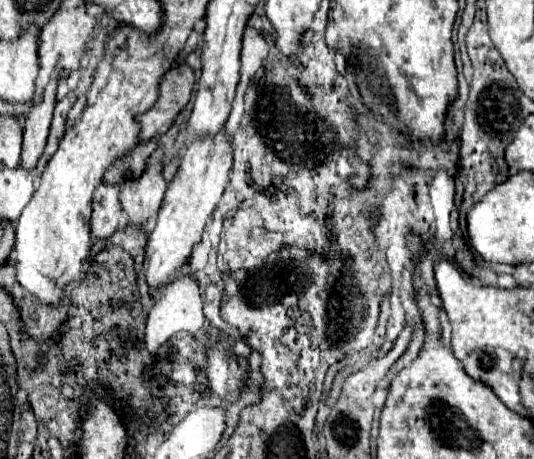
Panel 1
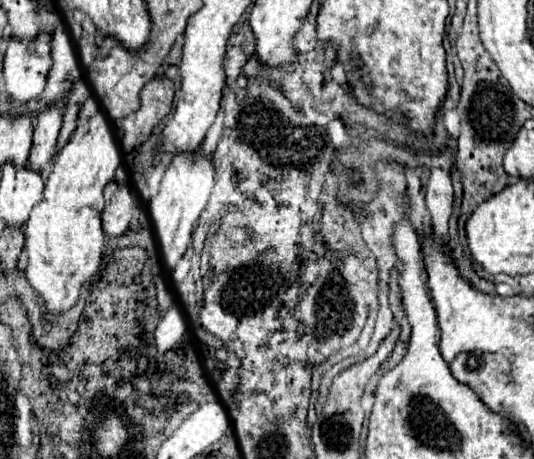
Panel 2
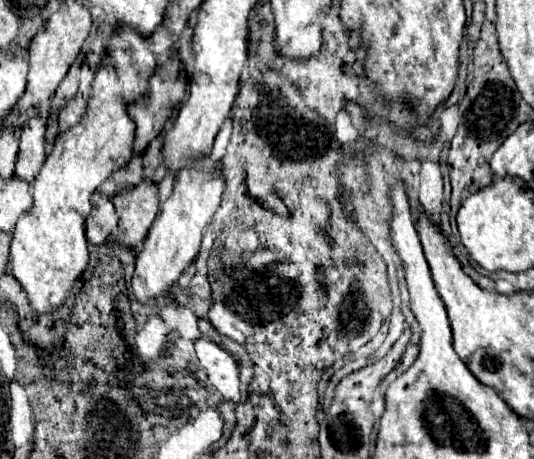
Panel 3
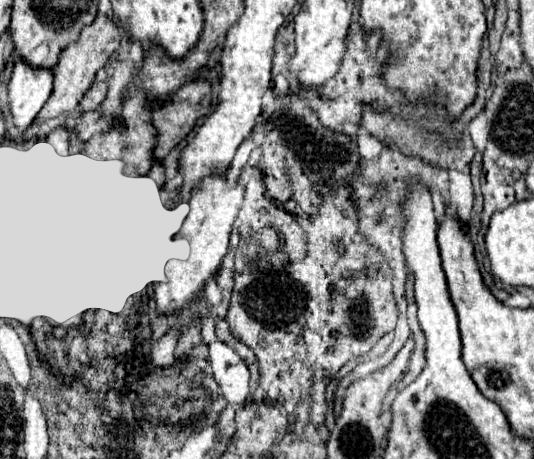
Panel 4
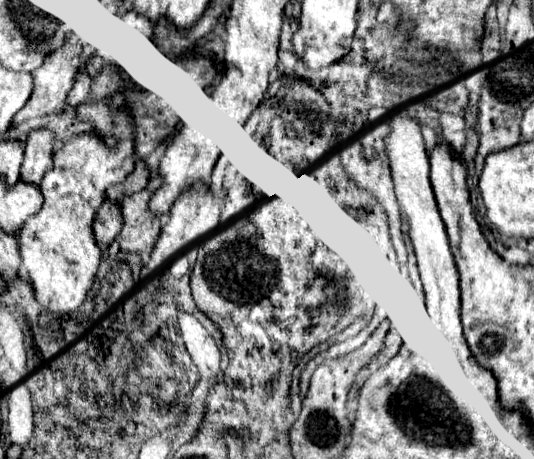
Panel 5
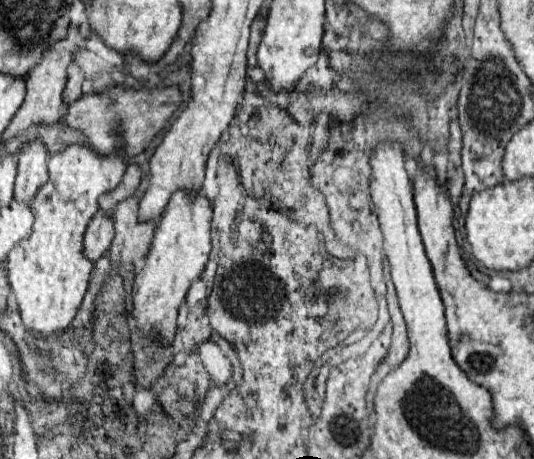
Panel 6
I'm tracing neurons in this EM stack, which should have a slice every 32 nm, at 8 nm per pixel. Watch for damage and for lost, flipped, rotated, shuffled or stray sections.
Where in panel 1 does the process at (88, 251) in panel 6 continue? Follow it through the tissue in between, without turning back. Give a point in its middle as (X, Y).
(107, 213)

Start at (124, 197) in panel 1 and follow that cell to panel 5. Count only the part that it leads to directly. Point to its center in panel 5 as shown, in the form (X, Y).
(139, 230)

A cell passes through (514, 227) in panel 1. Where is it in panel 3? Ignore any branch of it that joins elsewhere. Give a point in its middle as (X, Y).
(502, 229)

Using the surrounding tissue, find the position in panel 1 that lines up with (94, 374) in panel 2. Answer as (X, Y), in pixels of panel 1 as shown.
(87, 373)

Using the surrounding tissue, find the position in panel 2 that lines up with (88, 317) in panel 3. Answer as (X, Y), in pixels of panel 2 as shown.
(102, 321)

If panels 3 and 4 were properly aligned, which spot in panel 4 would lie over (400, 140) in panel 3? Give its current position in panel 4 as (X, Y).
(427, 155)

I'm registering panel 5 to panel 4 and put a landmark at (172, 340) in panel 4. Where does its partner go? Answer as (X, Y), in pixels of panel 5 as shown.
(144, 307)

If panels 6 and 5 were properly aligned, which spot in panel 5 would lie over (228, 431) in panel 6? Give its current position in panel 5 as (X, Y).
(215, 420)

